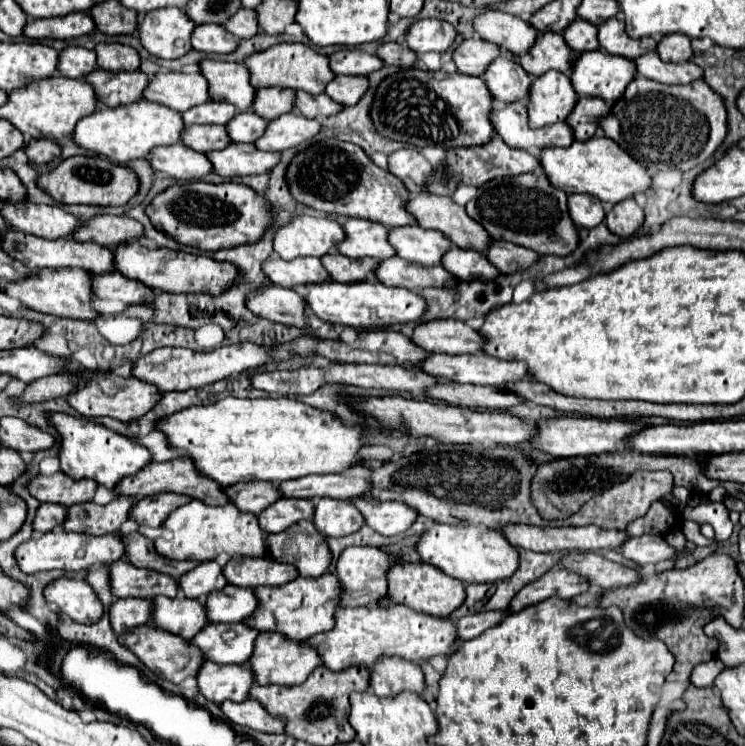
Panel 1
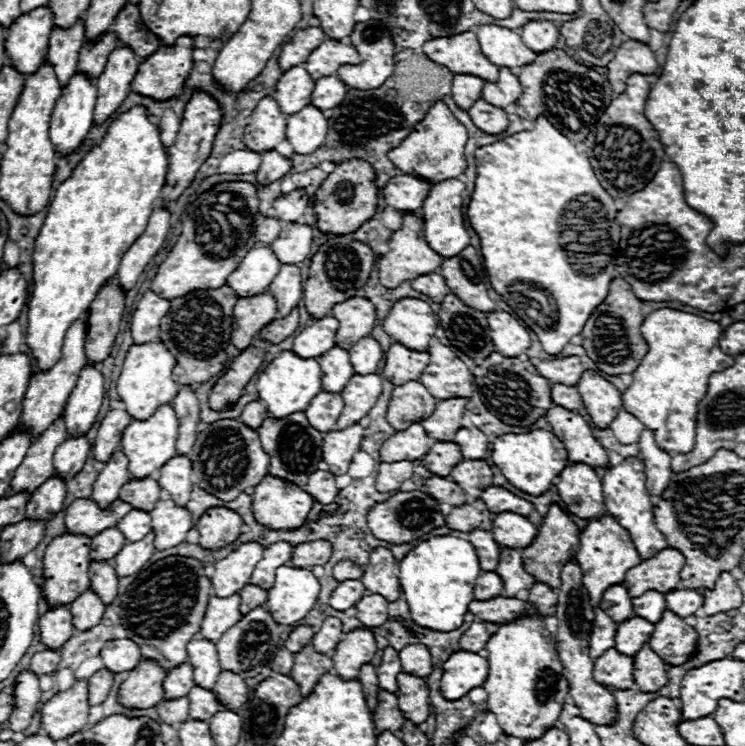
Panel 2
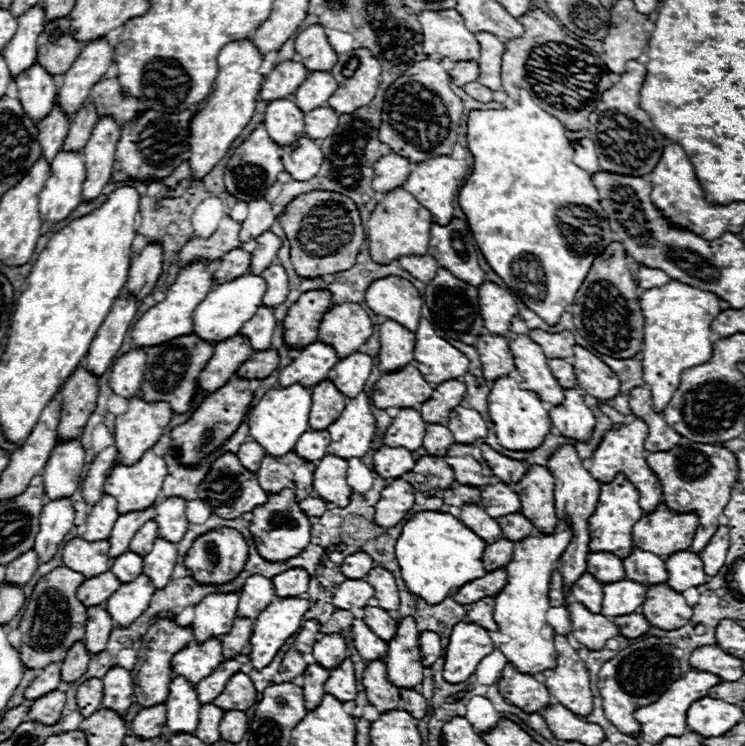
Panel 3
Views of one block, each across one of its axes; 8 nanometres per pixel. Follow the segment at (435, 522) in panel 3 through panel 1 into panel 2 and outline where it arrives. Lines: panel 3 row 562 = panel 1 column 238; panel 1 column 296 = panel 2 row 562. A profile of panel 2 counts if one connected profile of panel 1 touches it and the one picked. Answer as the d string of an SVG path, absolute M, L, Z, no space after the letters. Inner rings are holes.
M432 536L420 542L398 564L402 594L408 602L410 618L422 628L452 632L464 622L470 600L474 600L474 580L482 574L476 550L470 542L454 536Z

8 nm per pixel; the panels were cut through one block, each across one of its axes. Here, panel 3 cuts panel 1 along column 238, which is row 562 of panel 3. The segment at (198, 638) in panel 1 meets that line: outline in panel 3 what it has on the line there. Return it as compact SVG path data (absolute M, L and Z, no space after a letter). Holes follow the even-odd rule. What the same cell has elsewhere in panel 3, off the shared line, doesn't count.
M634 548L634 552L624 560L624 568L630 580L640 582L644 586L662 584L668 580L664 560L650 552L642 552L640 548Z

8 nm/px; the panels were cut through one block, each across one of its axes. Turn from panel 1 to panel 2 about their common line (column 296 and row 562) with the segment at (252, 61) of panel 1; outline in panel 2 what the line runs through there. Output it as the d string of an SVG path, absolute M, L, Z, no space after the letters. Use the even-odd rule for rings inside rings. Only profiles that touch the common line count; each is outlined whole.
M62 534L56 536L44 554L44 598L48 600L48 606L54 608L58 604L72 604L84 590L90 588L88 578L90 568L90 538L88 536L72 536Z

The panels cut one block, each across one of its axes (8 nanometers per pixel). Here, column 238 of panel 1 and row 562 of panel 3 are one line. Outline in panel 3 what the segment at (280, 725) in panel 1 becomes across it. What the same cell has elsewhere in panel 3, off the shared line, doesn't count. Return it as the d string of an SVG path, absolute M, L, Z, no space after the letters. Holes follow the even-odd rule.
M718 526L716 534L712 536L710 544L700 552L700 560L704 564L704 572L712 578L720 572L720 568L726 562L726 552L728 552L728 528Z

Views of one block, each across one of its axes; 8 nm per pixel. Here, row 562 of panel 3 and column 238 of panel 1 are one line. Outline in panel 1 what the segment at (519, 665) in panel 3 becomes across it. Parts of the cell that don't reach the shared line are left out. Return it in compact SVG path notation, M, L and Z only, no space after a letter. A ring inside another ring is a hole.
M200 500L174 510L164 522L166 536L154 540L156 550L172 560L214 560L220 554L228 556L264 556L266 554L266 532L258 526L258 516L240 512L234 504L208 506Z

